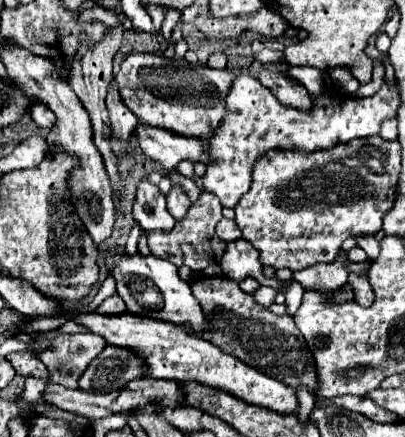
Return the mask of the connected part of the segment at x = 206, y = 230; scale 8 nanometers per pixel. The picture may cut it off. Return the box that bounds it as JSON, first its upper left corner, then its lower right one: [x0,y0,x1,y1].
[148,192,226,272]

